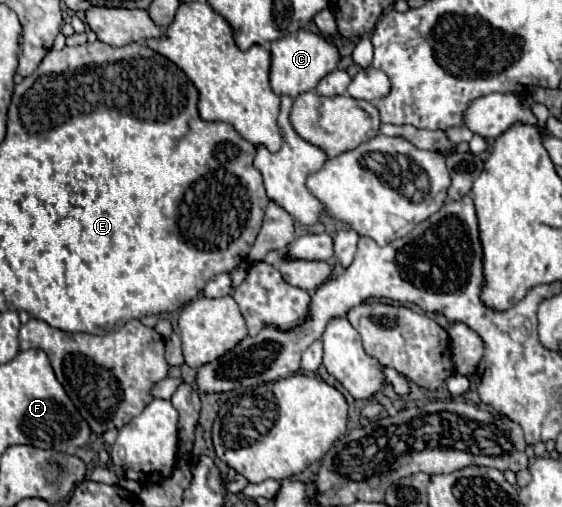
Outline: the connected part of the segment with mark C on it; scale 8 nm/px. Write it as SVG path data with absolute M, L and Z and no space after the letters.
M301 29L293 35L273 41L269 51L271 51L271 69L269 69L271 89L277 95L289 95L293 99L305 91L313 91L325 75L337 69L337 63L339 63L337 47L329 39L315 35L307 29Z

